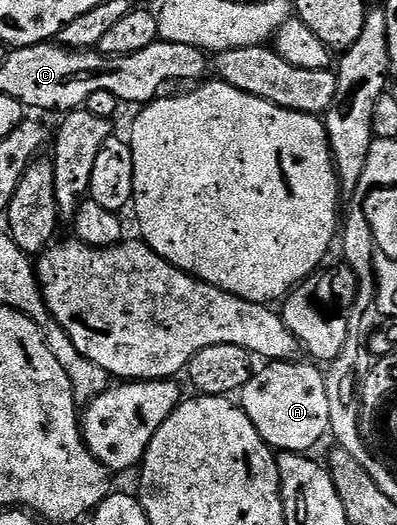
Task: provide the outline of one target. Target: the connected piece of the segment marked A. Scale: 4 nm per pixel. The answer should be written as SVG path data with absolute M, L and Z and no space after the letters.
M267 363L262 366L266 368L259 372L257 369L251 375L240 393L240 407L248 414L252 426L256 426L260 438L278 452L309 453L309 448L327 439L330 430L328 386L323 369L306 363Z

